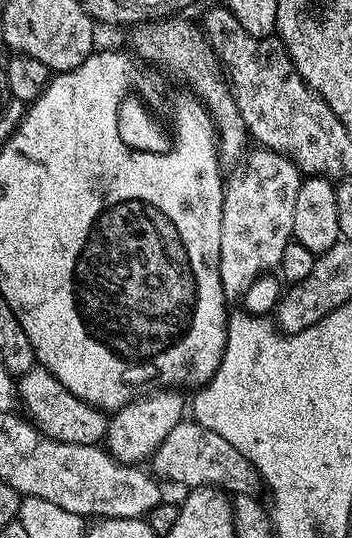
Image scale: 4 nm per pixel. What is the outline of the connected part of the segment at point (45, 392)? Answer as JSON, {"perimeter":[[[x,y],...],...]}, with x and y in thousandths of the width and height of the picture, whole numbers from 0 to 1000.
{"perimeter":[[[97,678],[82,691],[48,704],[51,736],[60,753],[74,753],[71,768],[119,805],[193,825],[281,827],[298,816],[307,777],[293,764],[261,751],[227,743],[148,699],[122,680]]]}

